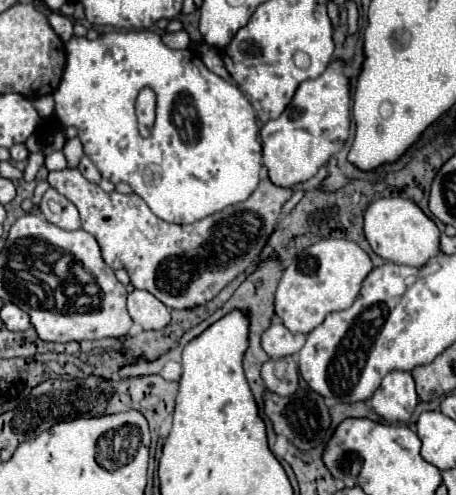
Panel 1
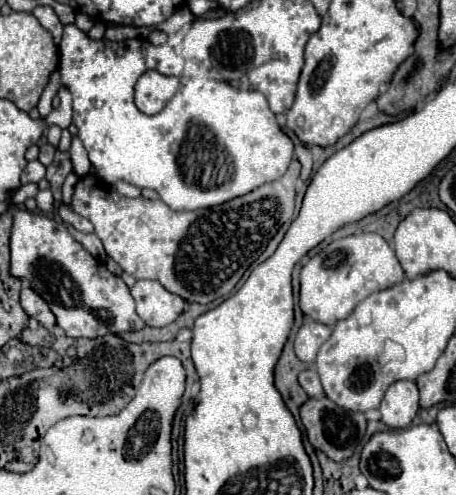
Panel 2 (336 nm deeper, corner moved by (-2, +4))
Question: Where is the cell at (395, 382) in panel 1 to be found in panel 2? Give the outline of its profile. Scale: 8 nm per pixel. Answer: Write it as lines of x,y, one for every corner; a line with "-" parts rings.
398,380
390,384
380,404
382,422
390,428
406,428
418,412
418,388
412,380

